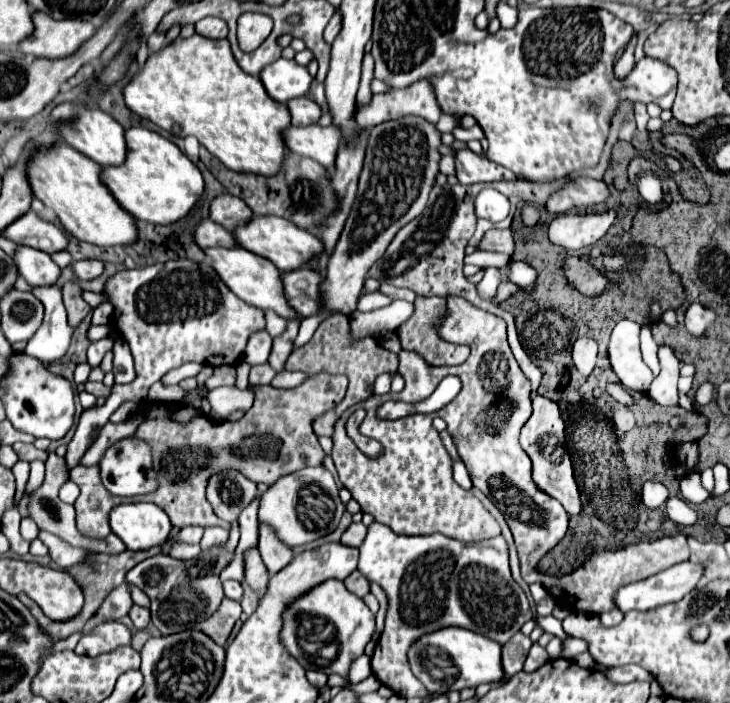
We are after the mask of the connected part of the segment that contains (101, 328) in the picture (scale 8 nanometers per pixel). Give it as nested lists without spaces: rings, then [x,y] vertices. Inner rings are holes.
[[[91,325],[88,330],[88,338],[91,341],[97,341],[110,335],[111,326],[108,325]]]

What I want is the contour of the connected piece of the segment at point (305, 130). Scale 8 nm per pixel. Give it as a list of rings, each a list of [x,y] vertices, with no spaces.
[[[308,125],[308,127],[288,127],[282,133],[284,145],[288,151],[310,157],[324,165],[324,169],[334,171],[334,159],[336,159],[336,145],[340,145],[340,133],[334,125],[320,127],[320,125]]]

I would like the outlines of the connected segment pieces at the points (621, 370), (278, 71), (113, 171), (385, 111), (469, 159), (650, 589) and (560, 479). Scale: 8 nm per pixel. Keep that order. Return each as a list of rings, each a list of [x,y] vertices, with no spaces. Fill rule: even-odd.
[[[624,319],[614,327],[608,343],[608,357],[622,387],[636,393],[648,393],[654,375],[640,355],[638,323]]]
[[[278,59],[272,65],[266,65],[258,77],[264,83],[266,93],[278,103],[286,103],[294,97],[304,97],[312,83],[308,69],[288,59]]]
[[[146,127],[126,131],[126,159],[116,167],[102,167],[102,183],[118,205],[140,221],[168,225],[182,219],[204,191],[204,179],[198,167],[168,139]]]
[[[426,79],[416,81],[406,89],[392,89],[386,95],[374,95],[372,103],[358,107],[356,121],[364,129],[372,129],[384,121],[400,119],[406,115],[424,117],[428,123],[436,125],[440,119],[440,107]]]
[[[468,147],[458,149],[456,155],[456,177],[462,185],[472,185],[472,183],[486,183],[486,181],[514,181],[514,173],[510,169],[504,169],[502,165],[472,153]]]
[[[678,563],[662,573],[656,573],[644,581],[624,585],[616,591],[614,605],[626,611],[648,611],[666,603],[676,603],[688,595],[702,575],[702,567],[696,563]]]
[[[538,394],[532,398],[532,408],[532,415],[528,419],[528,423],[524,425],[522,433],[520,433],[520,445],[528,453],[528,457],[532,459],[534,483],[544,493],[558,499],[570,515],[578,515],[580,509],[582,509],[582,497],[580,497],[576,477],[574,477],[572,459],[570,459],[570,453],[568,453],[568,447],[566,447],[562,413],[560,413],[556,402]]]

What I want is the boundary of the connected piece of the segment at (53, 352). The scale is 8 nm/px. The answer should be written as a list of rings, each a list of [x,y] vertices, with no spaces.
[[[58,285],[34,287],[32,293],[44,305],[44,321],[22,353],[36,357],[48,365],[66,353],[72,337],[72,327],[66,323],[66,309],[62,305],[62,291]]]

